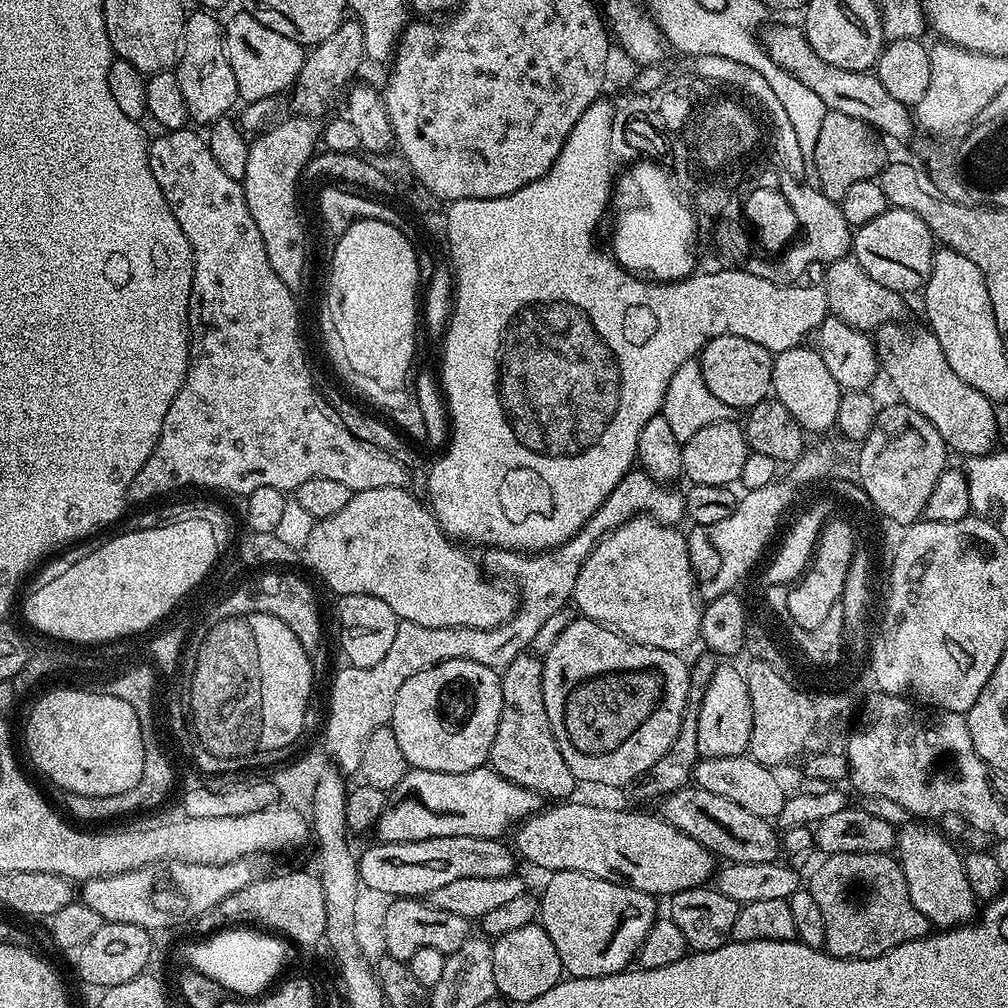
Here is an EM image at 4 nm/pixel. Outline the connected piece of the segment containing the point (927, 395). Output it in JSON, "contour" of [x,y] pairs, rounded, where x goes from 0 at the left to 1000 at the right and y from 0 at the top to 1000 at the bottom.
{"contour":[[[901,320],[876,321],[867,330],[869,354],[876,368],[881,368],[881,377],[893,392],[890,394],[911,407],[915,415],[935,431],[937,439],[945,449],[953,448],[956,454],[979,452],[989,443],[985,398],[966,387],[966,383],[958,383],[958,379],[942,367],[942,359],[938,359],[938,351],[935,351],[935,343],[931,343],[931,335],[924,327]]]}

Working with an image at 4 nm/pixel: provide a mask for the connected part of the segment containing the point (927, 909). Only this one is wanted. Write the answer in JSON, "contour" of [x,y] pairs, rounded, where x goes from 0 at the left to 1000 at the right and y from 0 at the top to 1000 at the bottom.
{"contour":[[[915,815],[905,816],[909,817],[898,816],[889,825],[887,848],[893,854],[907,903],[918,909],[922,918],[933,923],[959,918],[969,908],[970,894],[962,883],[962,875],[958,875],[953,842],[948,842],[944,838],[947,836],[928,820],[919,821]]]}

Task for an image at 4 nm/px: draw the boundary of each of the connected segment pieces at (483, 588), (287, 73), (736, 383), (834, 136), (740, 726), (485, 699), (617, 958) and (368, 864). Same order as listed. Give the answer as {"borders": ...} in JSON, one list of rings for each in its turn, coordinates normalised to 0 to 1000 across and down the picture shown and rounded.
{"borders":[[[[379,482],[375,486],[350,488],[347,498],[335,510],[313,517],[308,538],[300,545],[301,551],[306,551],[307,562],[333,586],[334,592],[363,589],[367,593],[379,593],[391,605],[394,616],[406,615],[428,623],[498,621],[512,608],[513,588],[495,583],[492,580],[495,578],[482,570],[477,557],[473,553],[471,556],[459,539],[450,538],[449,533],[438,526],[428,503],[417,501],[405,487],[404,483]]],[[[238,10],[222,24],[222,49],[228,62],[228,69],[232,69],[232,81],[236,81],[237,98],[242,101],[251,99],[269,100],[277,91],[285,92],[291,86],[296,73],[302,64],[303,45],[292,42],[288,38],[280,38],[280,34],[272,34],[268,26],[260,26],[256,18],[252,18],[244,10]]],[[[713,333],[708,335],[692,351],[696,363],[696,375],[700,375],[700,383],[704,383],[710,395],[720,399],[727,407],[741,407],[752,399],[763,396],[766,389],[766,359],[767,350],[760,347],[760,343],[752,343],[752,339],[744,339],[744,335],[731,333]]],[[[821,110],[819,117],[815,117],[815,126],[812,129],[812,142],[808,145],[808,157],[804,163],[805,166],[810,166],[811,180],[809,179],[809,182],[813,189],[819,192],[819,196],[832,200],[839,192],[839,188],[843,188],[843,185],[847,185],[847,181],[864,179],[877,166],[879,156],[877,156],[876,149],[869,144],[869,139],[865,134],[867,131],[862,124],[851,117],[843,117],[843,113]]],[[[726,657],[711,658],[708,673],[704,673],[704,681],[700,681],[700,688],[696,692],[696,704],[692,704],[692,744],[695,751],[724,752],[741,747],[744,736],[744,720],[747,708],[744,704],[744,685],[740,681],[737,666],[729,663]]],[[[443,655],[403,673],[403,677],[399,677],[399,685],[395,685],[395,692],[391,692],[387,721],[406,759],[436,766],[465,766],[477,761],[488,749],[490,728],[498,708],[496,673],[497,668],[493,664],[465,655]]],[[[550,865],[543,871],[544,878],[540,886],[534,889],[534,915],[542,927],[546,927],[546,935],[550,935],[550,942],[554,942],[554,950],[561,965],[567,970],[593,970],[612,968],[614,964],[620,963],[632,951],[641,927],[645,927],[647,916],[653,912],[649,890],[625,877],[589,871],[576,865]]],[[[443,829],[442,831],[423,831],[411,835],[395,835],[383,837],[369,835],[369,838],[355,849],[357,859],[357,875],[362,882],[378,885],[384,891],[421,891],[431,883],[436,883],[445,875],[454,871],[498,871],[507,869],[513,864],[514,849],[507,840],[500,838],[499,832],[483,833],[482,831],[466,831],[465,829]]]]}

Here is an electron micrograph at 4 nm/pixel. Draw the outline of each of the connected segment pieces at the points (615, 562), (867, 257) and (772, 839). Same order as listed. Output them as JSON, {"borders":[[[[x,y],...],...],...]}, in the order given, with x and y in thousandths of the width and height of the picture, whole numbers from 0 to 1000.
{"borders":[[[[640,510],[638,512],[630,512],[625,518],[621,518],[617,522],[613,522],[608,528],[598,532],[589,542],[589,546],[581,558],[577,562],[577,565],[573,565],[573,577],[569,577],[569,585],[567,586],[567,595],[576,612],[580,615],[588,615],[597,621],[601,621],[605,625],[609,625],[614,631],[619,631],[623,635],[628,635],[630,639],[637,641],[649,641],[653,645],[661,645],[672,649],[678,648],[678,643],[683,643],[687,638],[691,638],[692,624],[694,622],[694,608],[696,606],[696,596],[690,578],[690,571],[687,567],[687,559],[683,553],[683,537],[680,529],[674,523],[665,520],[654,520],[652,516]]],[[[883,204],[871,216],[864,217],[845,232],[844,253],[855,264],[867,280],[879,284],[879,288],[887,288],[894,292],[912,291],[923,276],[923,268],[927,264],[927,256],[931,249],[930,239],[925,230],[903,208]]],[[[689,780],[674,782],[669,788],[654,795],[653,802],[654,809],[665,815],[665,819],[688,831],[688,835],[701,841],[707,850],[715,854],[728,857],[764,856],[775,848],[775,830],[763,814],[752,812],[752,808],[744,808],[744,804],[724,796],[724,792],[704,788],[704,784]]]]}

